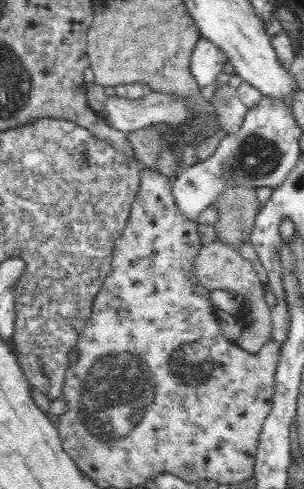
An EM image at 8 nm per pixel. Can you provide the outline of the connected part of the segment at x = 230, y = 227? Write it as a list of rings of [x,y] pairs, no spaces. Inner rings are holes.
[[[229,186],[213,202],[218,213],[214,225],[216,236],[221,243],[233,248],[250,241],[254,221],[259,211],[255,189],[245,186]]]

